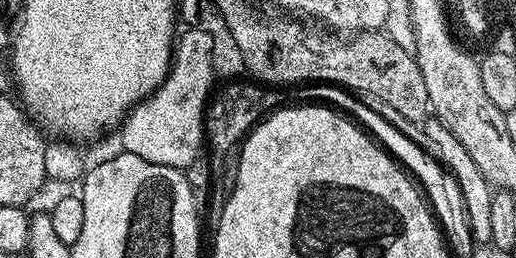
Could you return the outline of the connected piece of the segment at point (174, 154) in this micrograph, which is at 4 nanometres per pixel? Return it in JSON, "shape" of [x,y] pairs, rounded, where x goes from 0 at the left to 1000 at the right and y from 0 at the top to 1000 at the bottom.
{"shape":[[[370,101],[360,120],[357,140],[353,128],[339,159],[331,264],[316,310],[316,329],[300,345],[285,384],[260,407],[234,484],[236,585],[266,597],[266,612],[281,612],[281,628],[304,628],[312,643],[349,659],[360,659],[378,616],[390,605],[390,578],[397,558],[397,422],[413,357],[409,322],[421,310],[417,267],[409,252],[407,132],[390,101]]]}

